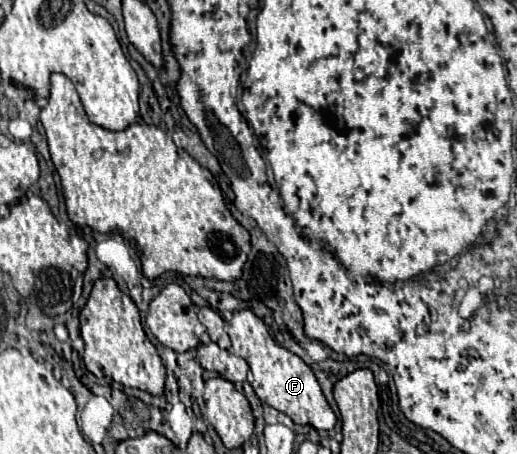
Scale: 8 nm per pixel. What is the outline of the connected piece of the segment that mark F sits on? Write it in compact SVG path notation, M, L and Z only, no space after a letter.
M239 310L233 314L231 322L227 322L225 328L233 342L233 352L245 358L251 368L253 374L251 386L261 402L287 414L295 424L309 424L315 430L327 430L327 432L333 430L337 416L327 404L313 370L299 356L279 346L271 338L265 322L259 316L255 316L251 310Z

